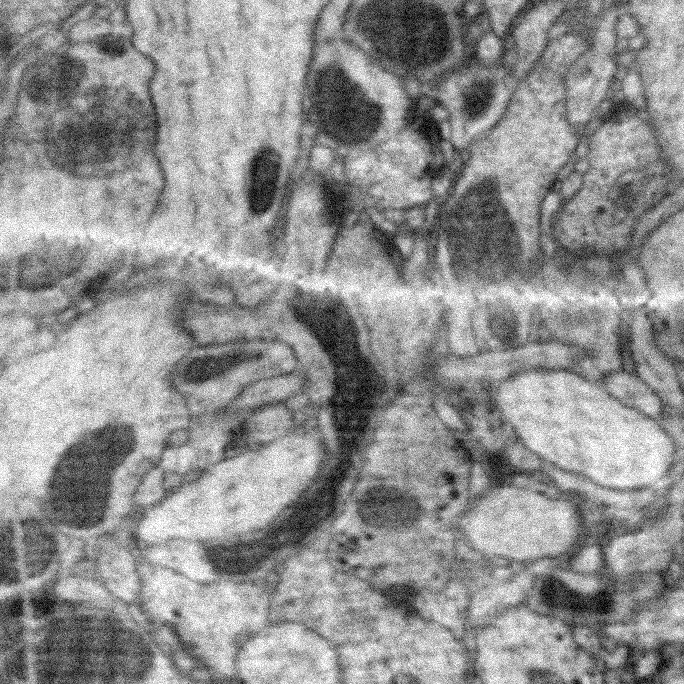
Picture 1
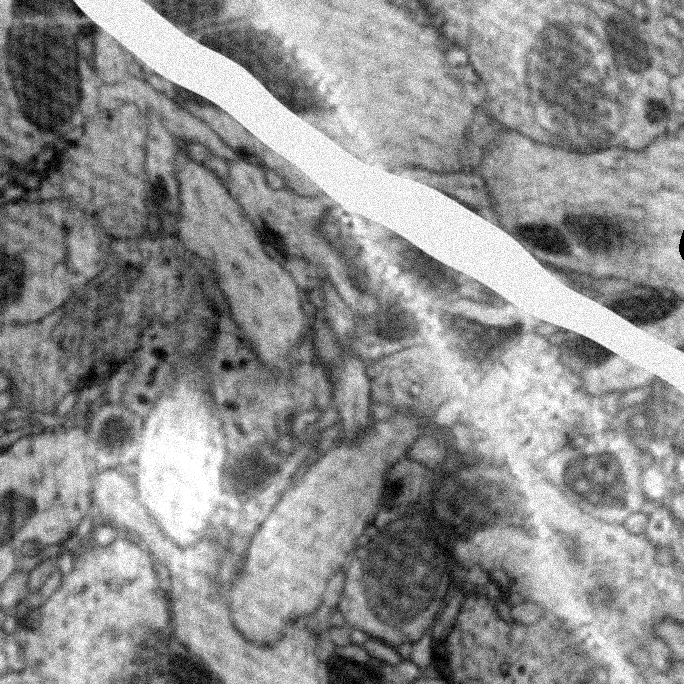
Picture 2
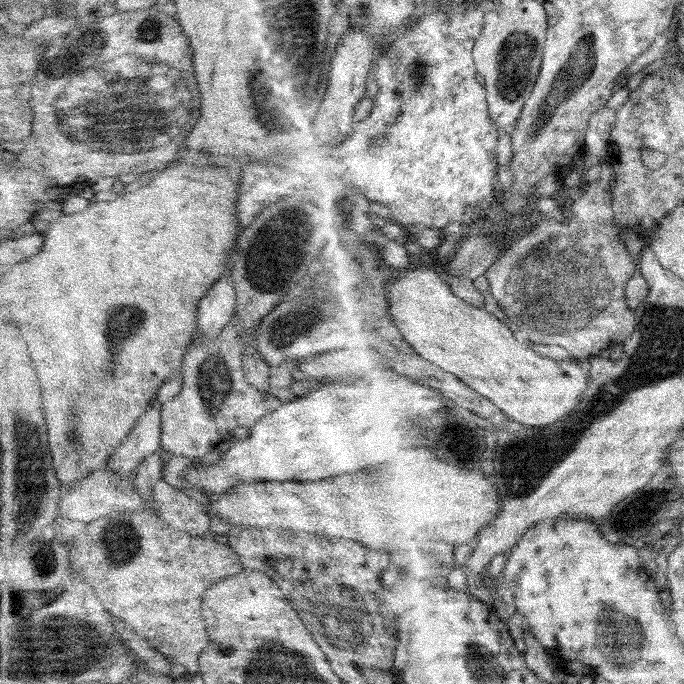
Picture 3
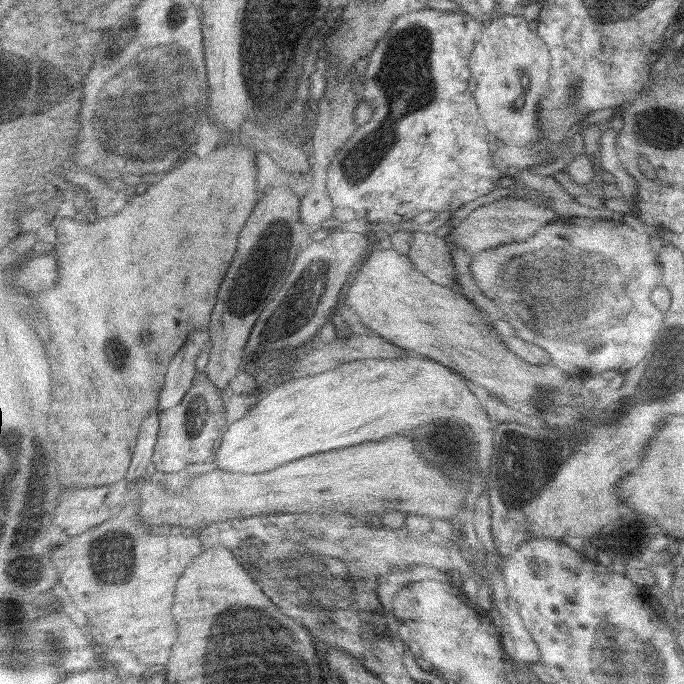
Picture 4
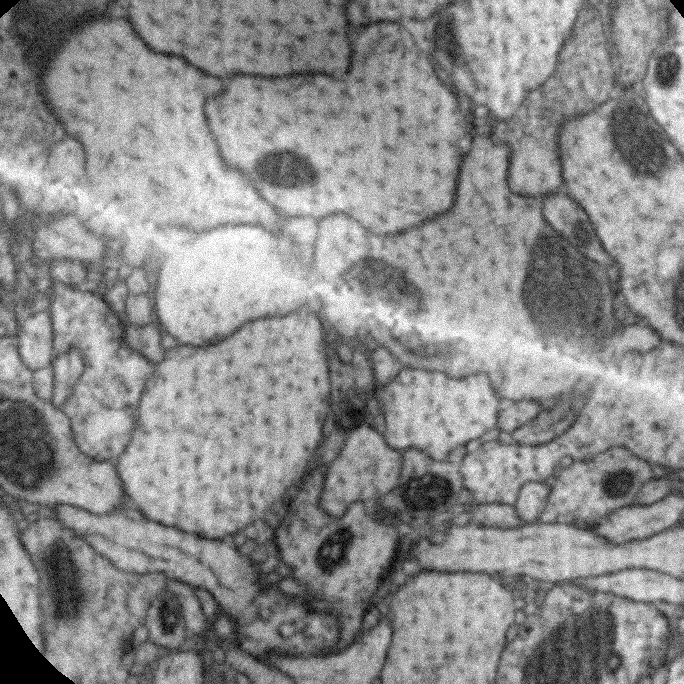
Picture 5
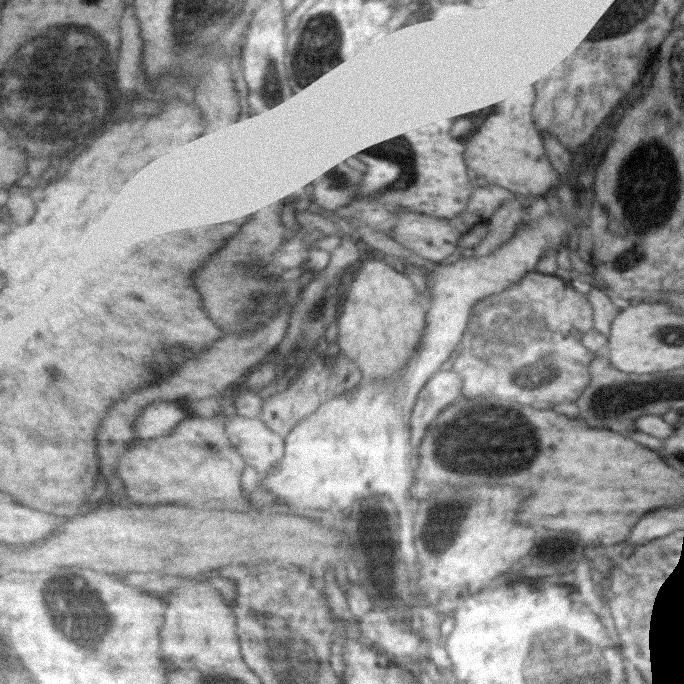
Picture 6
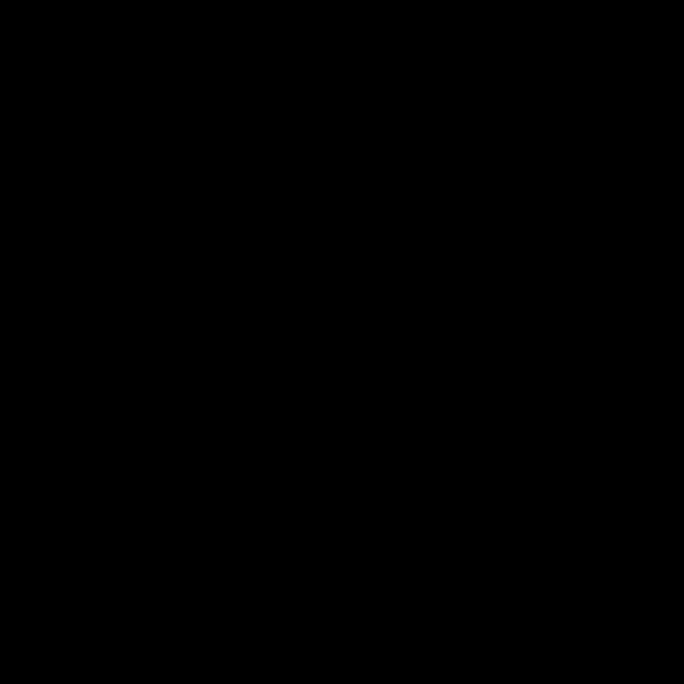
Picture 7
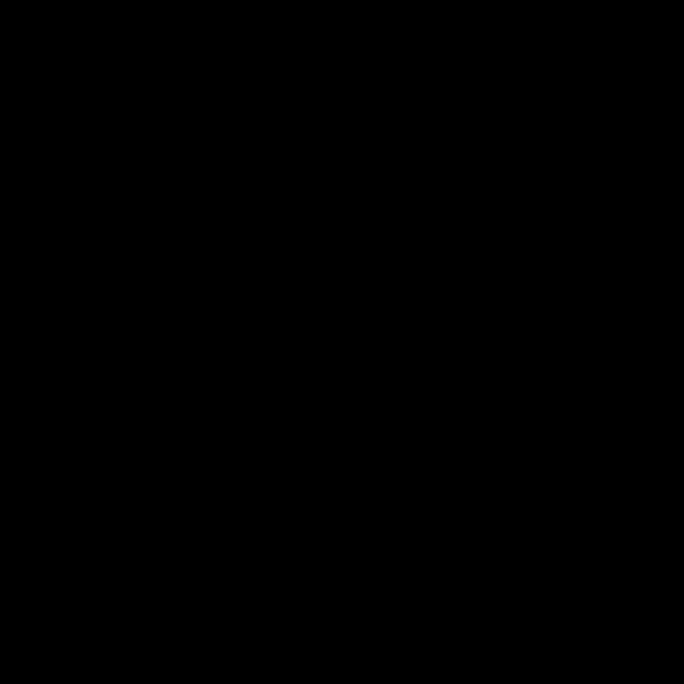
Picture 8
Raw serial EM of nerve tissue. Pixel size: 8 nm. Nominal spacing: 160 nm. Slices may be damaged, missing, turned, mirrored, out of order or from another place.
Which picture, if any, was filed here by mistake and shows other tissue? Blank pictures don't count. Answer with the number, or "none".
5

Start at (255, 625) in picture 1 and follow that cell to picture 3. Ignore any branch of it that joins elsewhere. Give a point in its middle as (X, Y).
(153, 575)

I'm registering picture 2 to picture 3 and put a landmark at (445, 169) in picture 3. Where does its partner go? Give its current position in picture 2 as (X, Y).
(517, 419)

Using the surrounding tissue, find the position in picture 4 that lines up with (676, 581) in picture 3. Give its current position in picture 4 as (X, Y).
(682, 609)

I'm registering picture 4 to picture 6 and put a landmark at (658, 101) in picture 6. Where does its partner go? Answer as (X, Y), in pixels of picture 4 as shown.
(668, 78)

